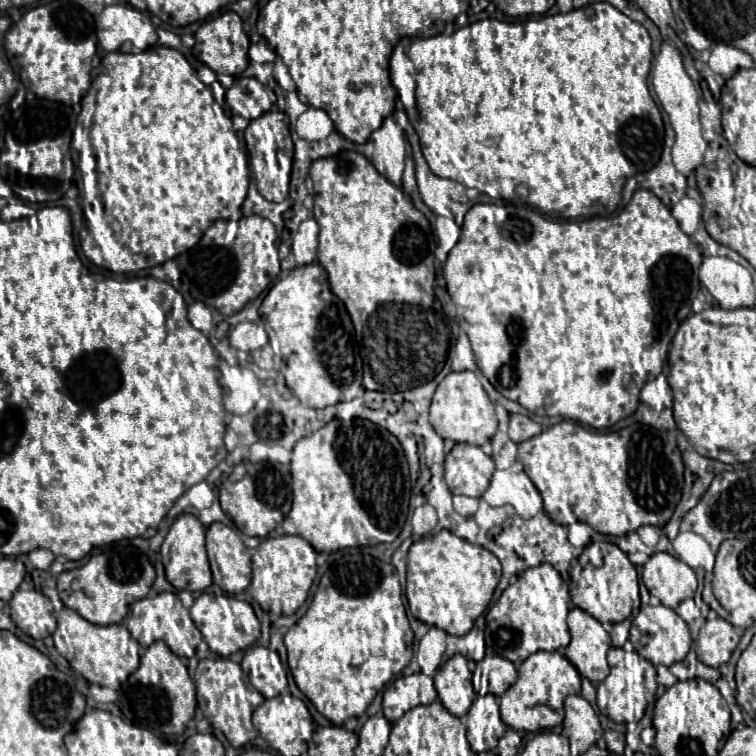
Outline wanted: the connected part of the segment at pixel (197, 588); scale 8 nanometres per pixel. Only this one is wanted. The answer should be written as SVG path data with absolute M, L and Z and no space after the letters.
M181 514L173 522L161 546L161 560L165 566L167 580L177 590L201 592L211 584L211 570L209 570L209 560L207 560L207 550L205 550L205 528L193 514Z

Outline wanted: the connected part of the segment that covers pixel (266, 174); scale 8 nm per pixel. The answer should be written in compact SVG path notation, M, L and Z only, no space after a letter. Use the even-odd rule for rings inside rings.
M273 109L264 113L257 120L251 120L249 126L245 128L249 165L257 190L265 200L277 203L288 196L293 163L294 145L284 117L283 112Z

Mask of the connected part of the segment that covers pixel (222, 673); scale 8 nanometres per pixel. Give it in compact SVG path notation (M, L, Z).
M211 658L201 660L194 675L199 708L213 728L221 730L233 748L243 748L251 740L257 738L257 730L251 724L253 710L265 700L245 678L239 664L227 658Z

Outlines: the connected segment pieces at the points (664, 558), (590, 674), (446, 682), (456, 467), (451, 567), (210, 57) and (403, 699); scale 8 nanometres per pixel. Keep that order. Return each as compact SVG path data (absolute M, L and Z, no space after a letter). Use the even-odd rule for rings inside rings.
M657 552L649 558L643 566L641 580L649 594L657 596L667 608L677 608L685 598L693 598L697 590L695 572L667 552Z
M573 608L567 616L571 642L565 648L565 658L577 668L577 672L591 680L593 686L601 684L609 674L605 660L611 646L611 638L605 628L581 608Z
M463 656L449 658L435 674L433 678L435 690L439 694L439 702L453 714L453 716L465 716L469 712L469 706L475 700L473 684L471 684L471 672L467 668L467 660Z
M455 444L445 460L445 480L451 494L481 498L487 490L495 462L479 446Z
M449 530L435 536L425 536L409 548L405 556L407 576L405 596L411 614L435 628L453 636L465 636L473 622L489 606L501 578L501 564L489 550L457 538Z
M227 10L207 22L203 22L199 26L199 30L195 32L195 46L193 46L193 54L205 64L209 66L215 74L229 74L229 76L239 76L245 72L245 68L249 66L249 58L247 58L247 50L249 50L249 38L243 32L243 22L241 18Z
M399 676L383 694L383 714L389 722L397 722L407 710L419 704L419 676Z

